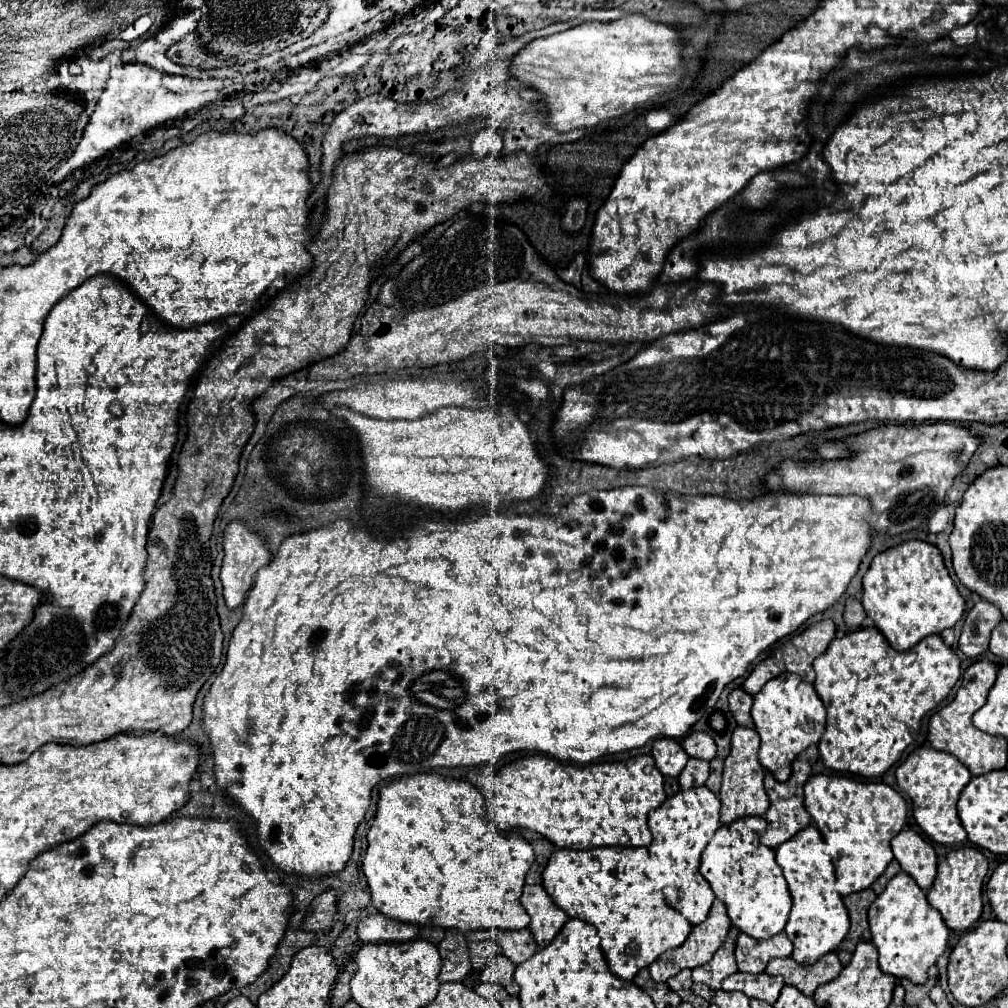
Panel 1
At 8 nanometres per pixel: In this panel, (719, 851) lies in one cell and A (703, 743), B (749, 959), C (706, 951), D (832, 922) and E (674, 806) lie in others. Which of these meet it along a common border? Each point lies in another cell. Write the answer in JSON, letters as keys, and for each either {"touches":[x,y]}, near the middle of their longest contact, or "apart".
{"A":"apart","B":{"touches":[759,938]},"C":{"touches":[726,910]},"D":{"touches":[787,887]},"E":{"touches":[699,863]}}

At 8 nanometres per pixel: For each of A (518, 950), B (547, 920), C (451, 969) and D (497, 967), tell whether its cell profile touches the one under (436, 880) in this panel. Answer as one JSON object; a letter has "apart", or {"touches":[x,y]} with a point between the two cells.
{"A":{"touches":[511,929]},"B":{"touches":[524,907]},"C":{"touches":[455,928]},"D":"apart"}

